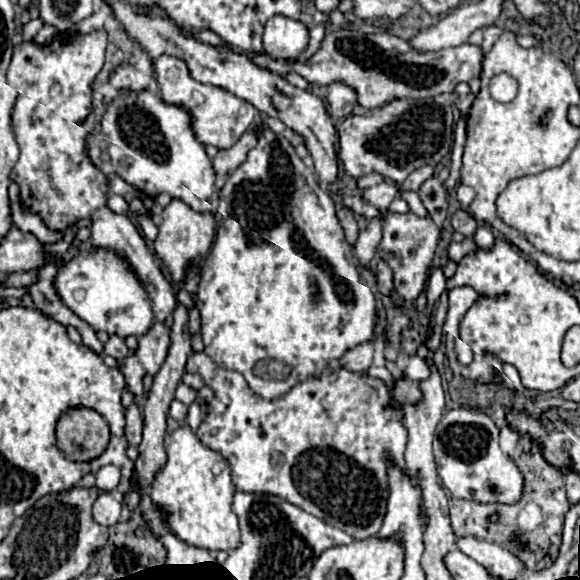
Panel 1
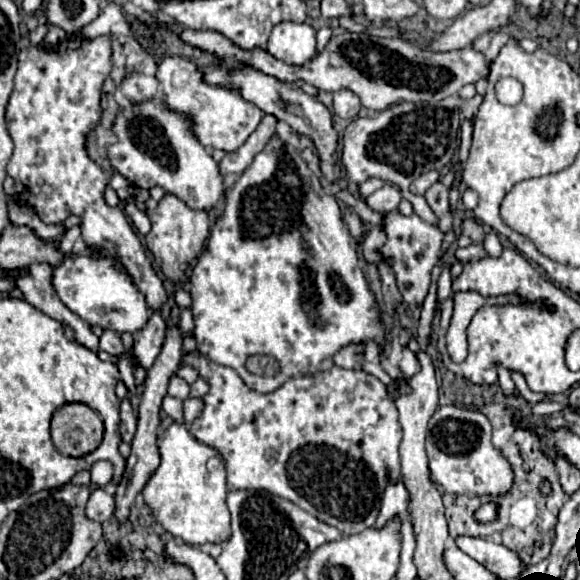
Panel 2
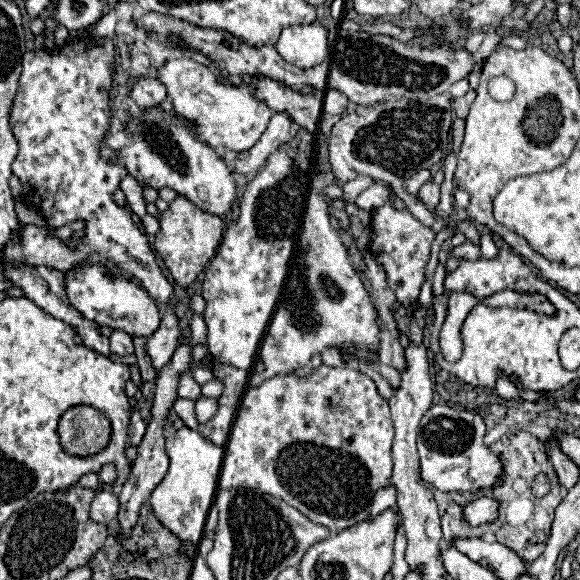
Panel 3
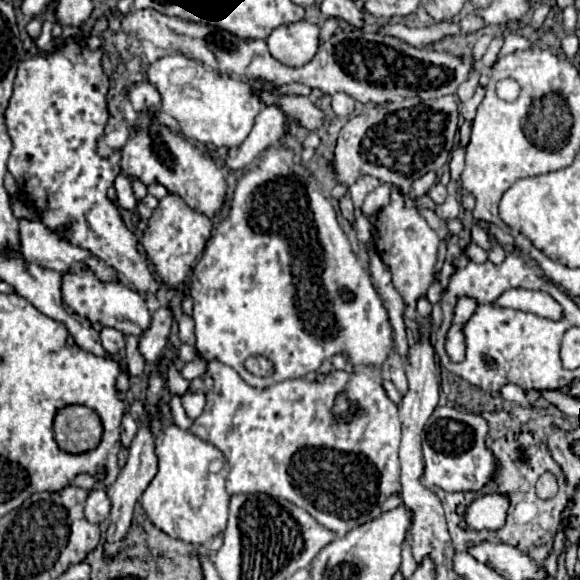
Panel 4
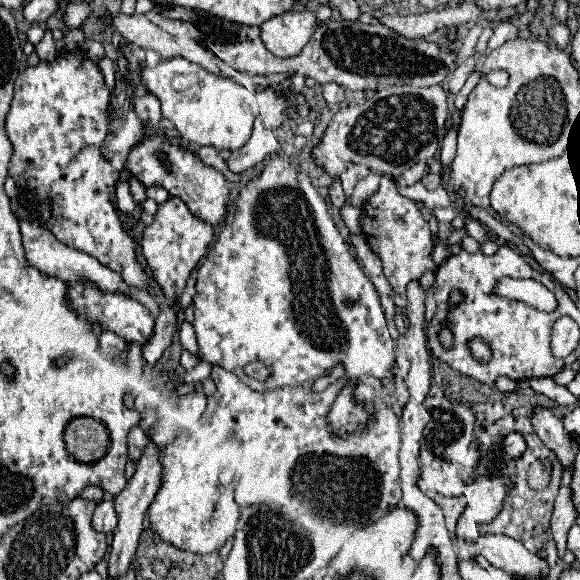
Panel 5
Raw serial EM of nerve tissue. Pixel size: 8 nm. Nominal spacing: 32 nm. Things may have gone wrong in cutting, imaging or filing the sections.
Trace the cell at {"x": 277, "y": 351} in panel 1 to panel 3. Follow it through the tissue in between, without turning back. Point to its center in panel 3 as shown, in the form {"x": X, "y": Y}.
{"x": 261, "y": 292}

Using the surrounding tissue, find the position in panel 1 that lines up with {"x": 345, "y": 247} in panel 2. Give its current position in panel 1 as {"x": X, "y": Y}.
{"x": 339, "y": 243}

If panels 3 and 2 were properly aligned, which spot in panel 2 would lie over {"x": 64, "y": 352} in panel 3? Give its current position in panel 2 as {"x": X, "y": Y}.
{"x": 56, "y": 350}

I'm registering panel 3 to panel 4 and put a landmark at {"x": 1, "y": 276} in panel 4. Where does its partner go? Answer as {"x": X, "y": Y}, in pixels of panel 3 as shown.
{"x": 7, "y": 277}

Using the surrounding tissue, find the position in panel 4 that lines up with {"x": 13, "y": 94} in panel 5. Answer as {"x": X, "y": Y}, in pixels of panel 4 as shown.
{"x": 12, "y": 88}

